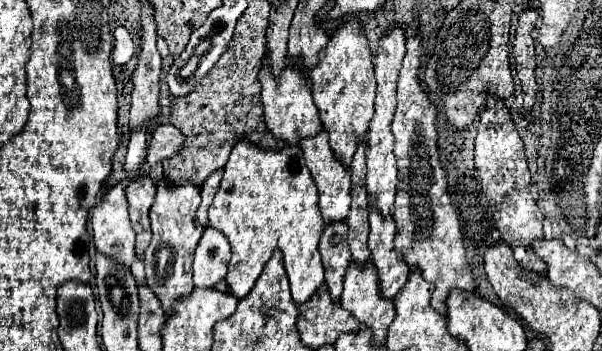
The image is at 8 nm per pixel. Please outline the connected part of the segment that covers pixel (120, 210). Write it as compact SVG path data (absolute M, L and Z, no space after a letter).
M124 183L114 185L92 209L92 239L94 245L100 253L116 257L120 263L126 263L126 267L130 267L132 259L134 259L134 229L130 225L130 217L128 217L128 199L124 193Z

